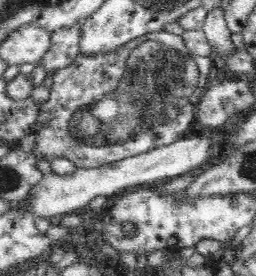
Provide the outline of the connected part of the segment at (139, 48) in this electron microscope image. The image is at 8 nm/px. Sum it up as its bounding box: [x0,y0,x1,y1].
[31,31,214,168]

